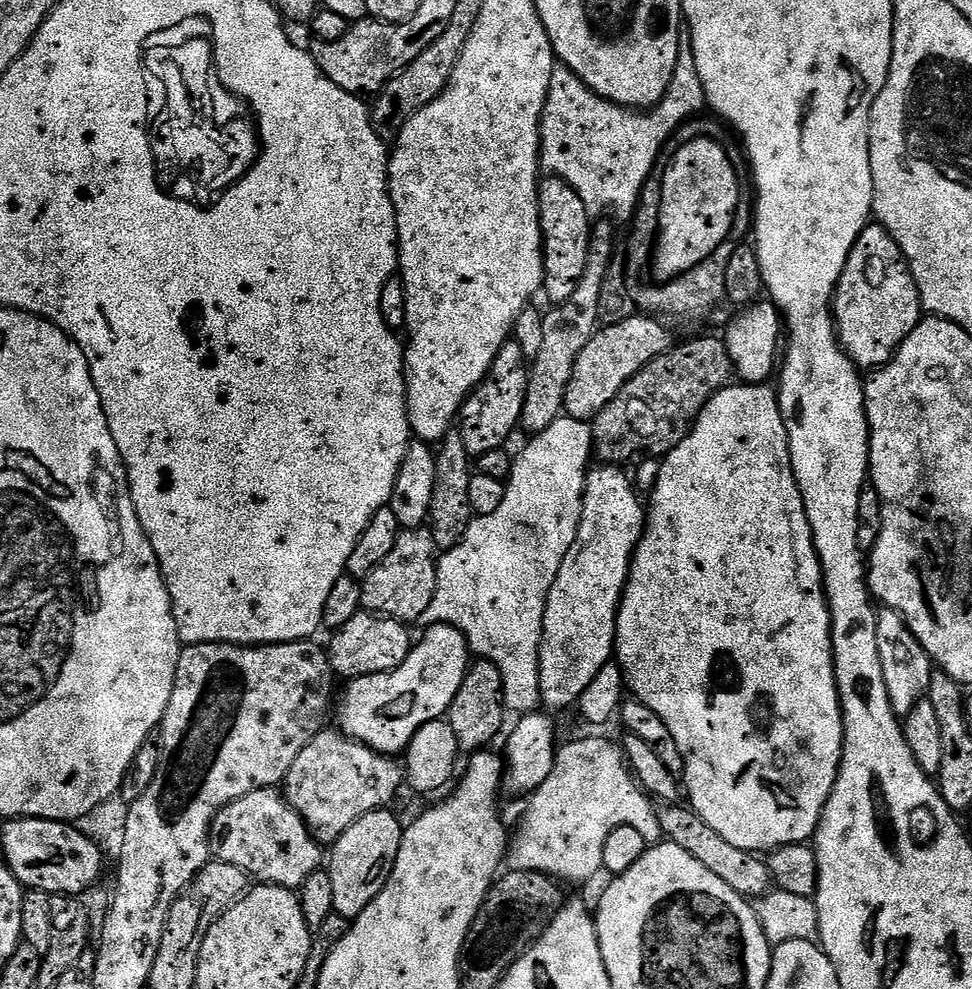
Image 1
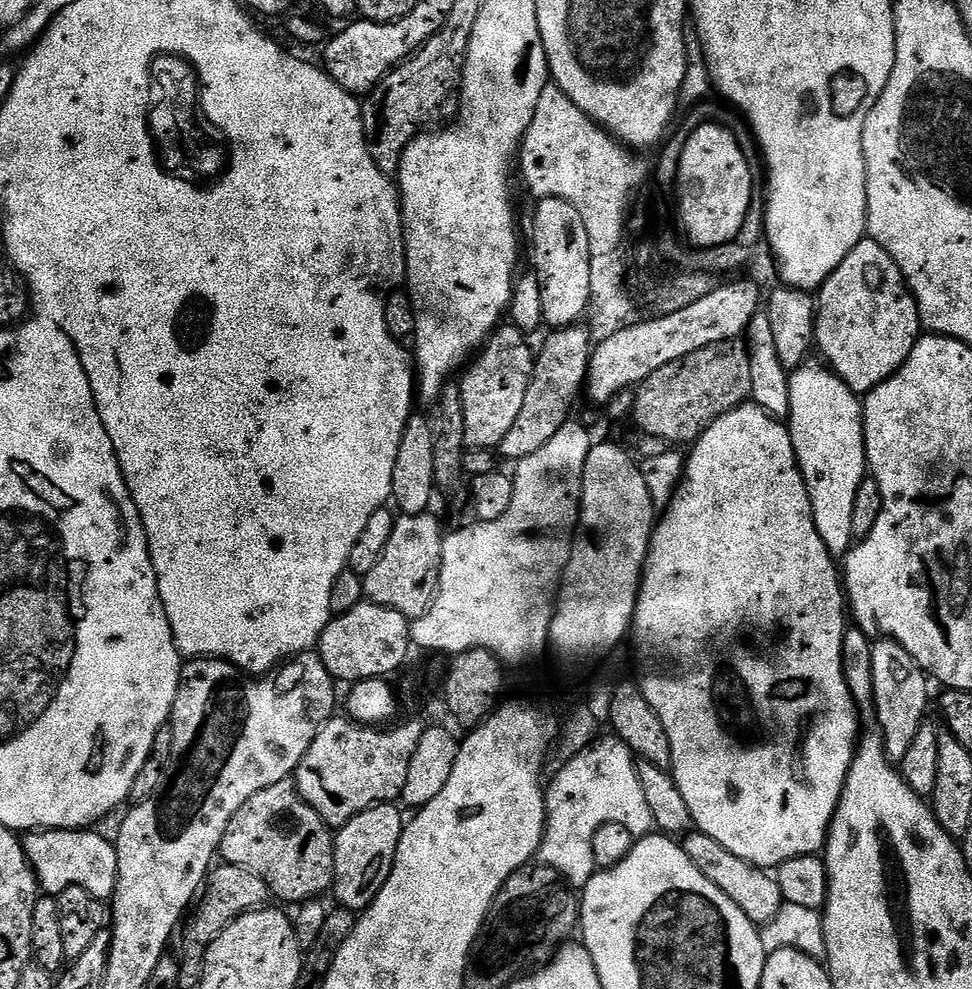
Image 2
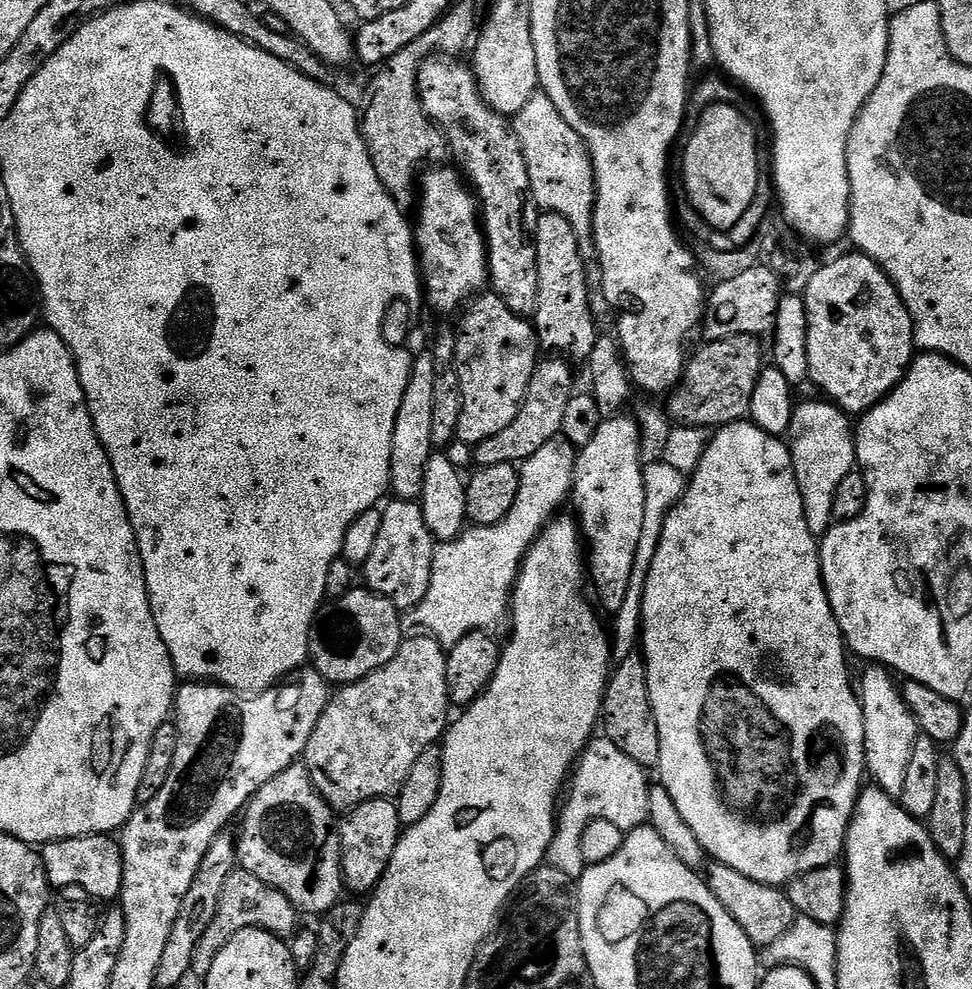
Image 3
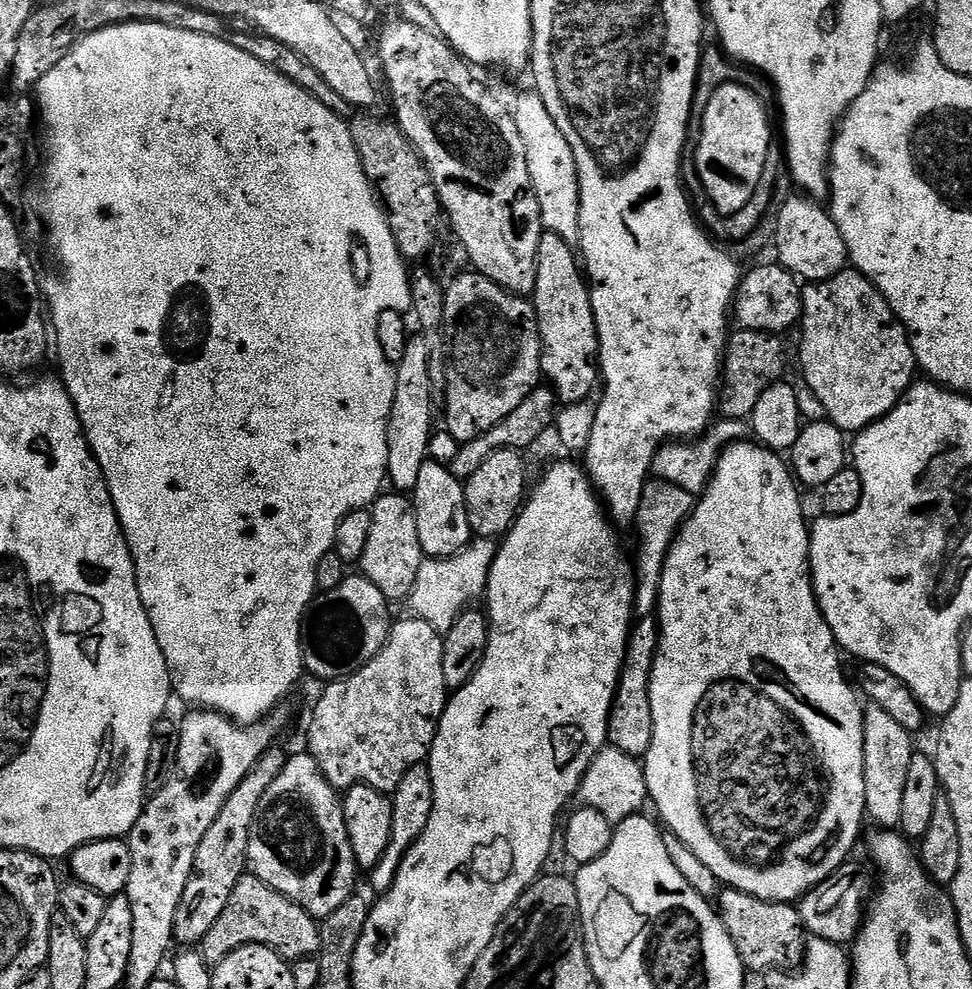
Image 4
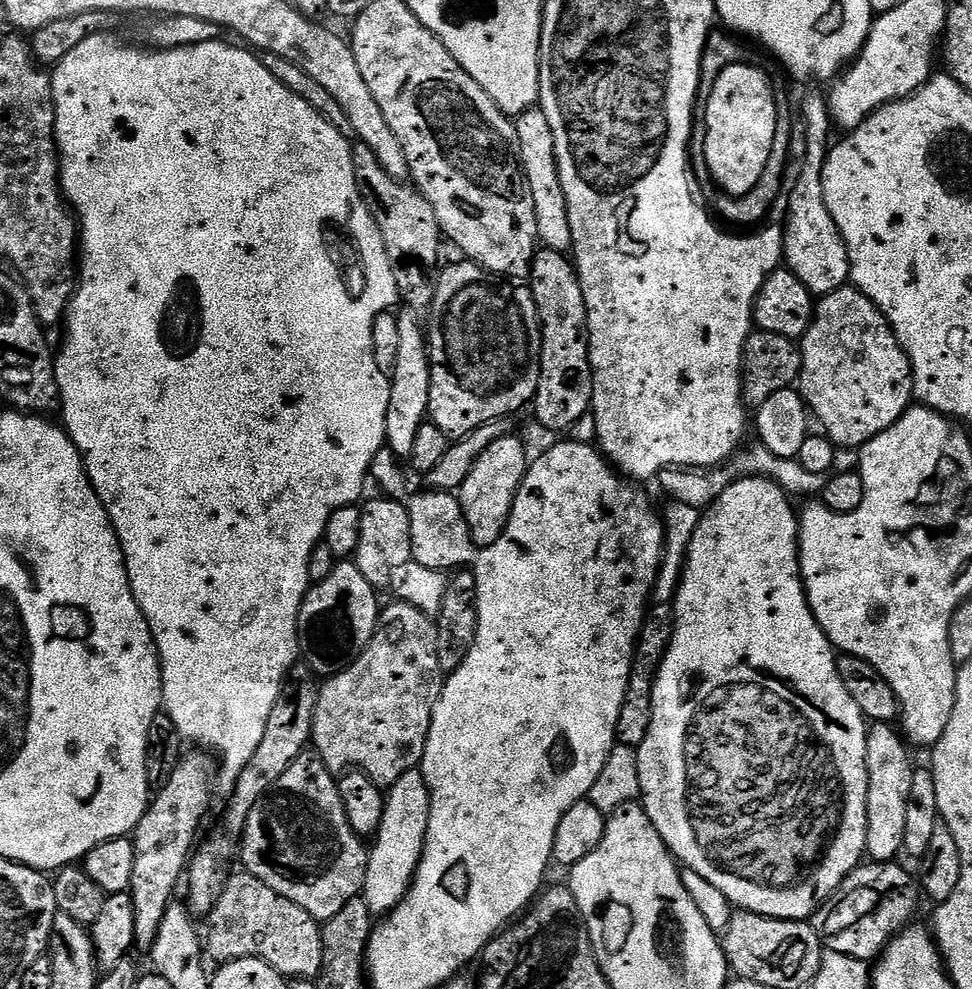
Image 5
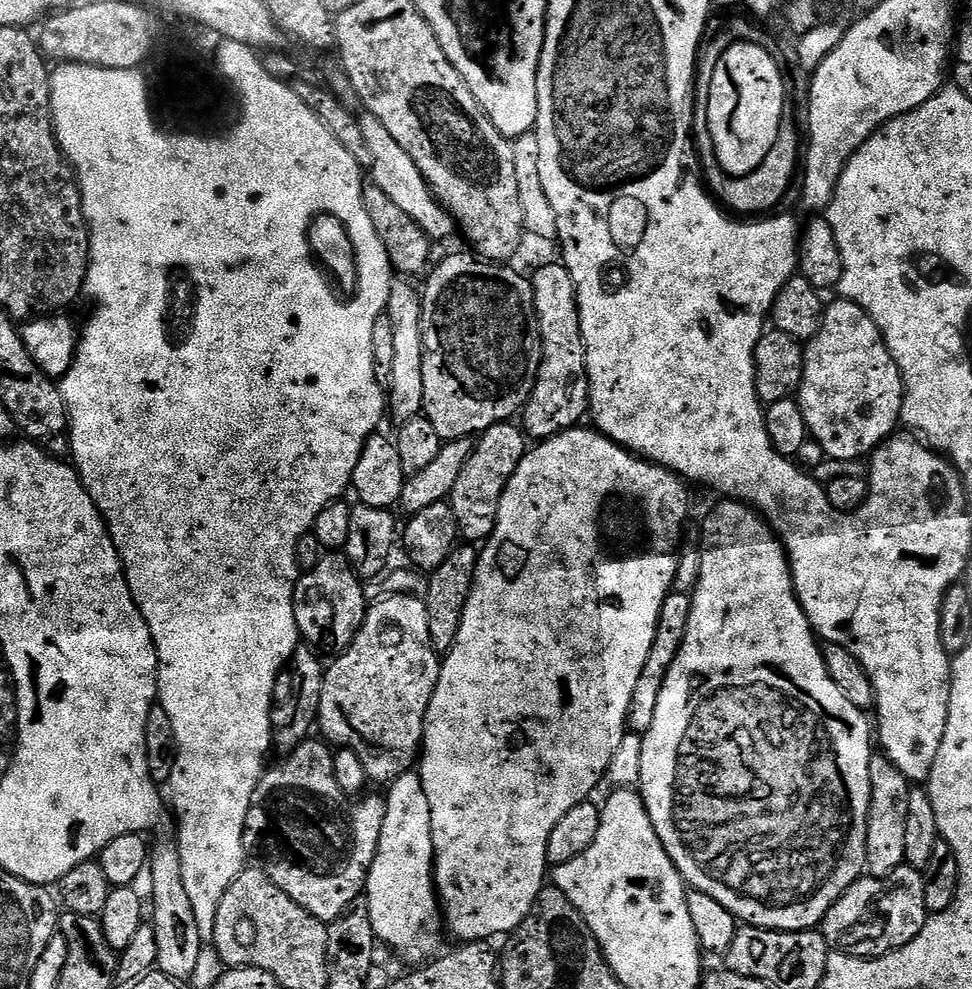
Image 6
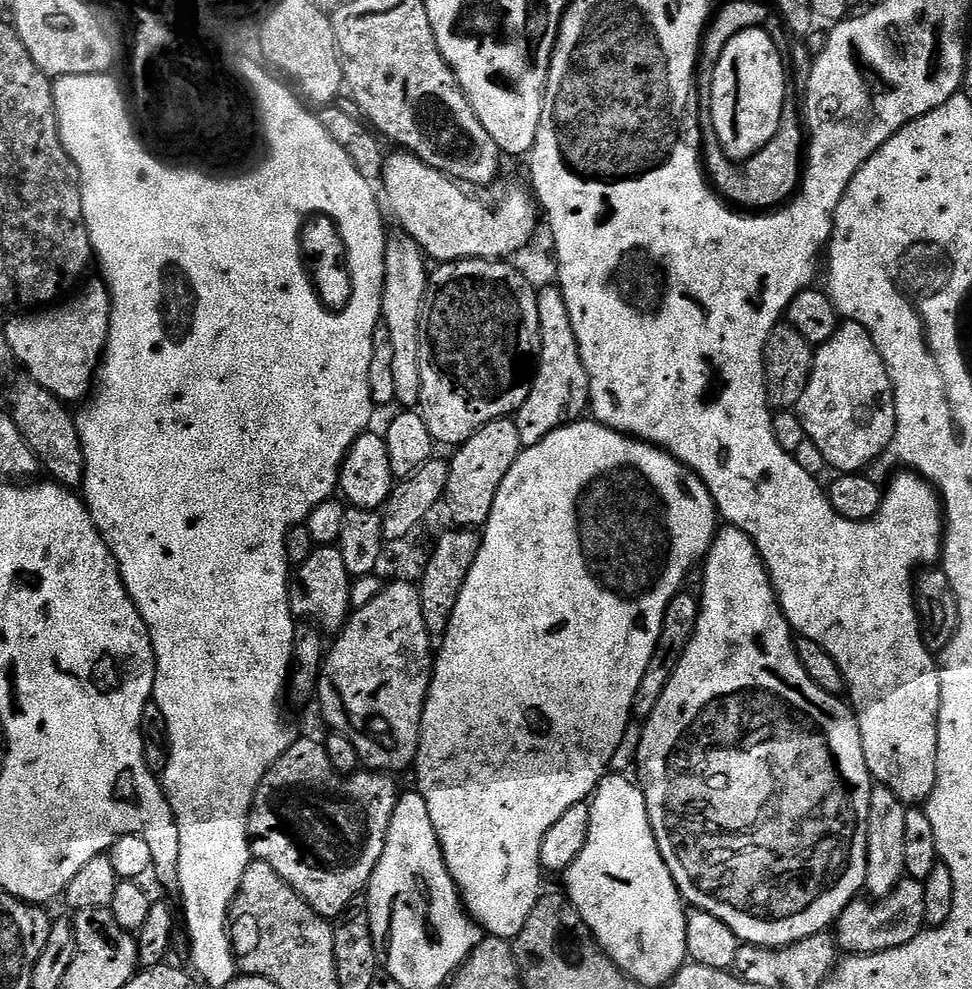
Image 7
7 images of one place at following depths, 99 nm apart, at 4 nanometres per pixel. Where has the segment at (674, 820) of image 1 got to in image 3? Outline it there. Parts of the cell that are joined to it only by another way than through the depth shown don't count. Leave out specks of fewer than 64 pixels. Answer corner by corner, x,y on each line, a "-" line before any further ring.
709,863
706,868
706,879
710,886
710,894
730,910
730,918
742,926
746,938
755,944
757,949
770,946
770,942
782,938
786,930
797,918
797,910
794,902
790,902
787,891
783,887
775,884
763,884
754,882
754,878
746,878
746,874
738,874
738,870
733,870
731,866
725,864

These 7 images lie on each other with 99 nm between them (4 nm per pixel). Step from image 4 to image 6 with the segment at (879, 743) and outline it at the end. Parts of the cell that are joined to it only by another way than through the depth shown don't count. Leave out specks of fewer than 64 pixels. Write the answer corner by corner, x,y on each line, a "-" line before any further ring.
883,754
873,755
870,762
870,810
868,811
868,829
866,830
866,868
871,875
889,876
895,868
904,863
906,854
906,814
910,814
910,782
888,761

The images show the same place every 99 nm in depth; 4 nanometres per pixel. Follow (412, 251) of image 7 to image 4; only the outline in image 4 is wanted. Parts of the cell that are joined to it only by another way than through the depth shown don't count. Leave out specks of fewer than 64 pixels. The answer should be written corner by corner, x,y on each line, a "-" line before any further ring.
416,334
406,346
406,354
402,354
402,362
395,365
396,389
394,390
394,406
388,419
388,474
389,485
393,484
400,494
411,494
417,485
421,467
429,457
428,447
434,433
432,426
432,383
430,382
430,350
426,347
424,337

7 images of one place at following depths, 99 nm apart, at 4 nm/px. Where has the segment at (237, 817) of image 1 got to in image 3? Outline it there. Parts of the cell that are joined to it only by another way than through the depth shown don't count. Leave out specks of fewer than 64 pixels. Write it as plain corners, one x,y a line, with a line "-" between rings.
294,763
286,770
282,770
282,774
270,778
266,786
262,786
252,795
239,824
240,832
238,831
236,836
236,859
243,871
254,874
254,878
262,878
266,886
274,886
274,890
286,894
289,902
301,913
323,914
329,912
335,904
341,903
346,889
344,887
344,853
340,846
338,816
324,801
322,794
318,794
308,773
307,764

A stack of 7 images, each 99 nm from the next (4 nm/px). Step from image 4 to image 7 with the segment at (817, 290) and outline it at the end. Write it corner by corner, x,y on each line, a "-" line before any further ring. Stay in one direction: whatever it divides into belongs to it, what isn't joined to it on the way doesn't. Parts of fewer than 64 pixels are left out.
851,322
841,323
834,335
815,349
810,382
800,399
798,415
804,423
807,439
812,440
818,450
822,450
825,465
829,469
837,468
837,473
863,473
868,463
891,446
896,433
896,395
886,362
863,326

